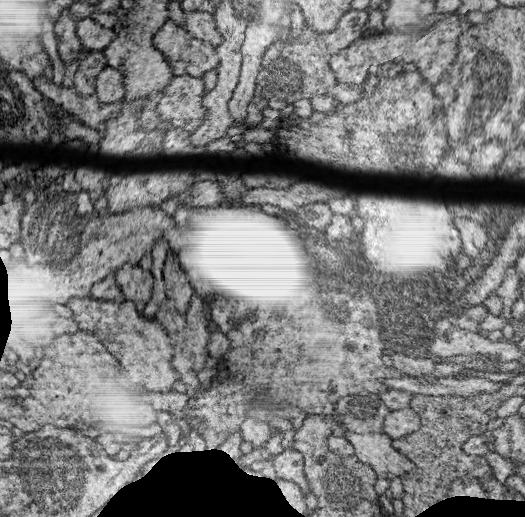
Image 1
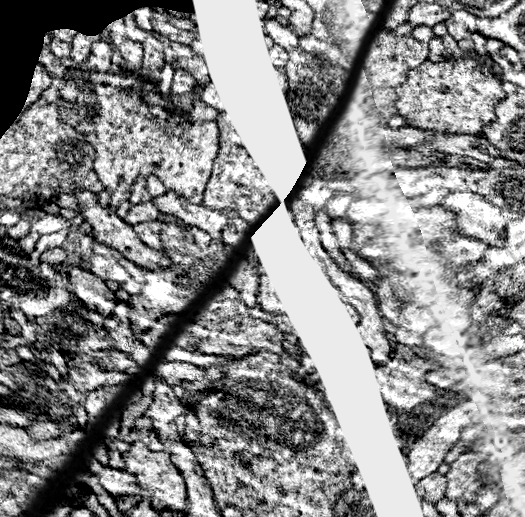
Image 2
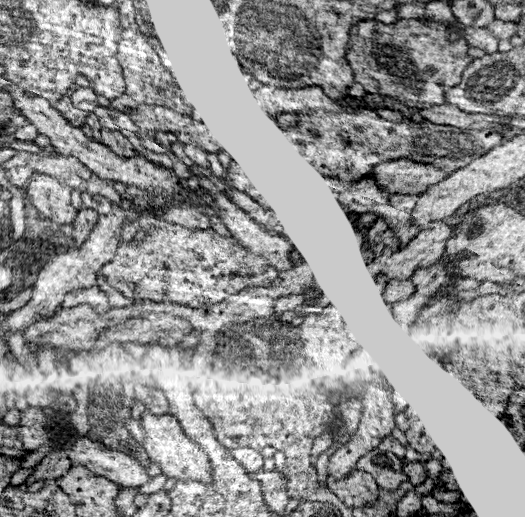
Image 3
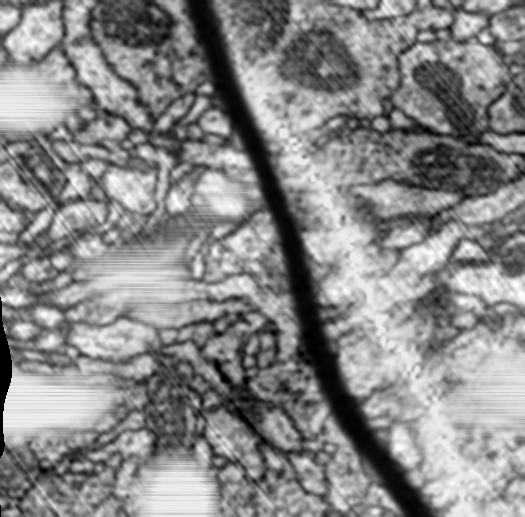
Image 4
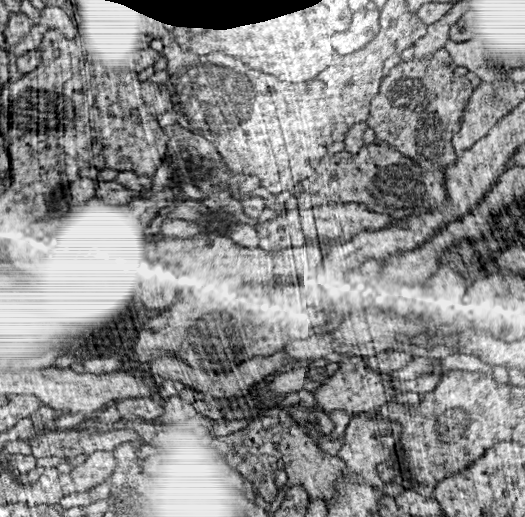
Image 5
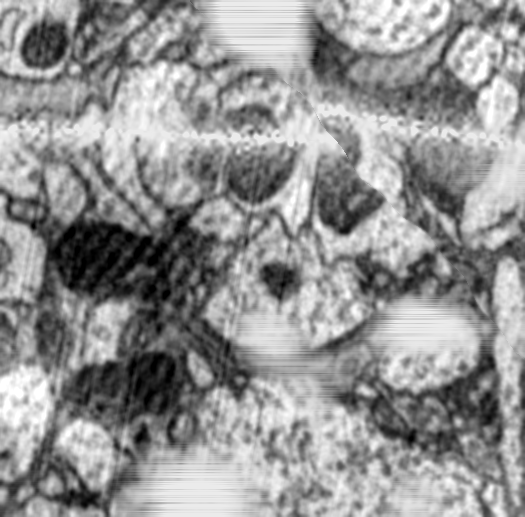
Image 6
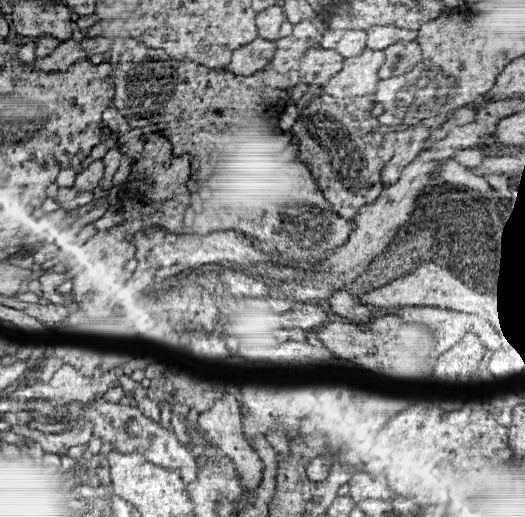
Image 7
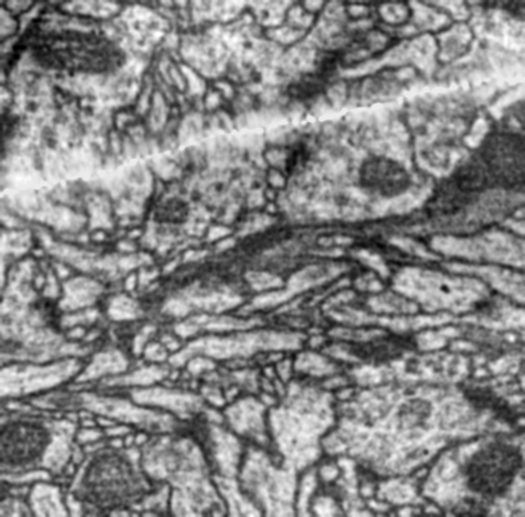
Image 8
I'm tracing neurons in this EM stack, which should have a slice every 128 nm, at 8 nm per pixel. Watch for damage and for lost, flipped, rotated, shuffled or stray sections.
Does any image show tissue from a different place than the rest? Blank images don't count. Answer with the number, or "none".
6

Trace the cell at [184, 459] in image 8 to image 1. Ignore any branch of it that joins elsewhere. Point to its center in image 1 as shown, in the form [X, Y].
[145, 355]

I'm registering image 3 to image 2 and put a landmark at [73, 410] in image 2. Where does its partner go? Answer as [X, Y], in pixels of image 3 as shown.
[4, 349]

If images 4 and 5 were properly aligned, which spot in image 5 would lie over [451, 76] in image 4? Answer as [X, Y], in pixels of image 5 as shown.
[419, 92]

